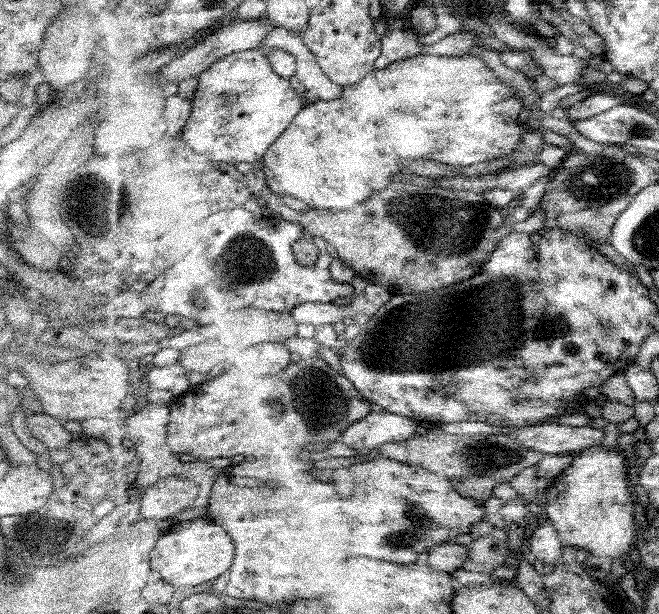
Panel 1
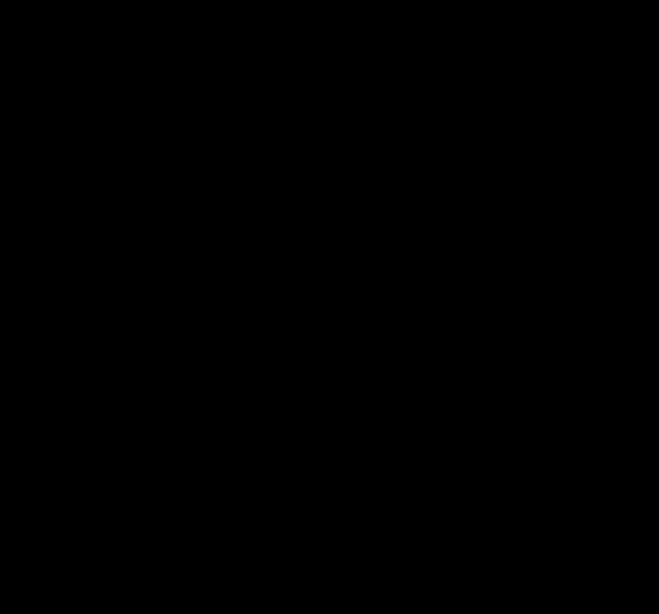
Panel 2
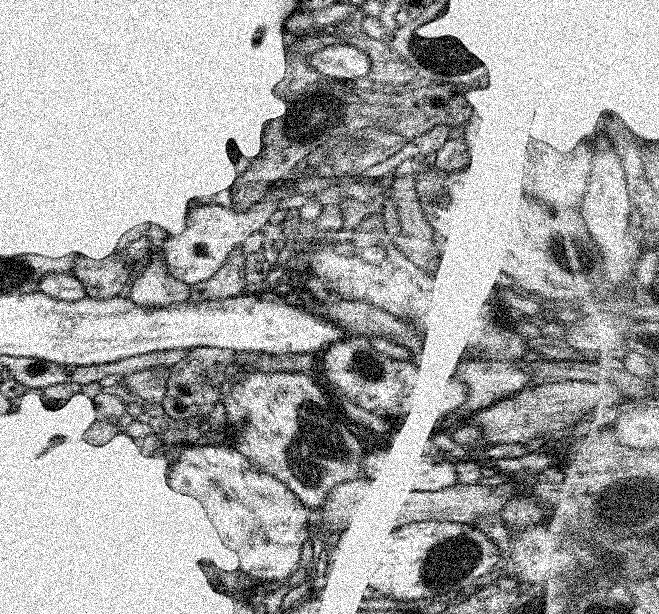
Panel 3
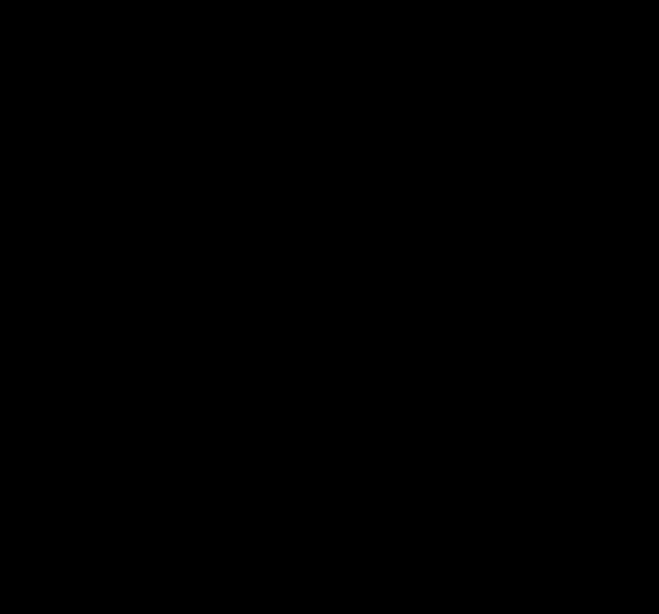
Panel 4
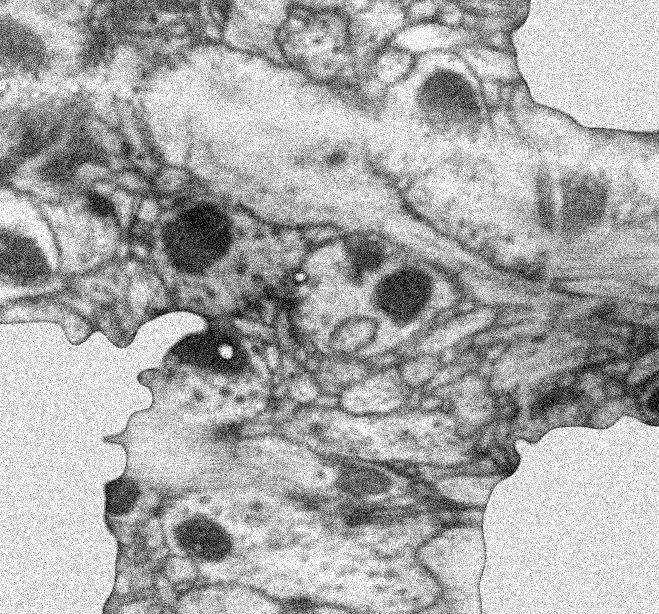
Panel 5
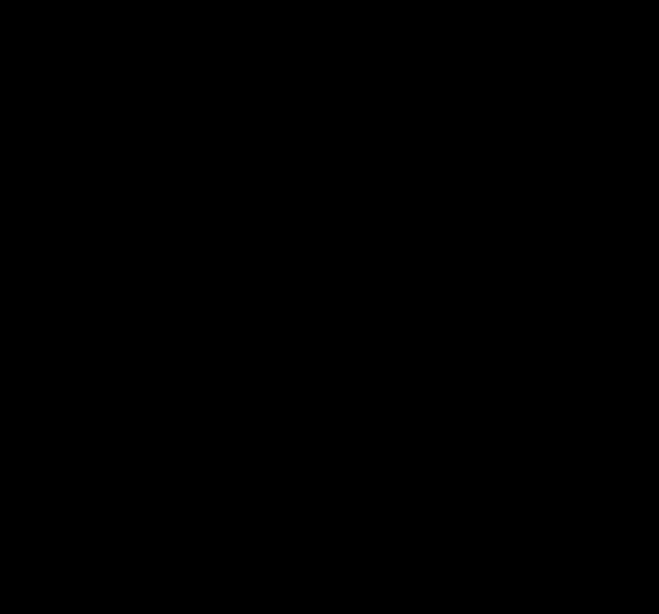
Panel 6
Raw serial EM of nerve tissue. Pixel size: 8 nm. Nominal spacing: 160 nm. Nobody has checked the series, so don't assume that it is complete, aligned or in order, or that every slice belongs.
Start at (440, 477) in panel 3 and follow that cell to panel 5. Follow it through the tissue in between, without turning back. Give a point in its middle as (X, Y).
(481, 492)

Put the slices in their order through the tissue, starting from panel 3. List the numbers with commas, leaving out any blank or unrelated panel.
3, 5, 1

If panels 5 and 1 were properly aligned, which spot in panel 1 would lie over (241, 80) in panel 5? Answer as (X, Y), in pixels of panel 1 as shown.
(417, 76)

